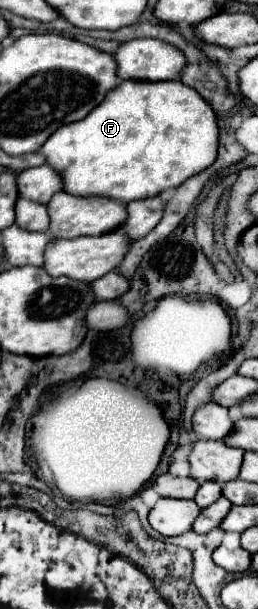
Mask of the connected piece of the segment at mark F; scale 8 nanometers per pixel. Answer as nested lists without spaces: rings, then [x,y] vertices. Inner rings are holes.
[[[124,80],[86,119],[62,127],[58,135],[50,135],[42,145],[42,155],[46,155],[46,161],[62,175],[64,191],[84,197],[106,195],[130,203],[178,187],[182,181],[210,167],[218,157],[218,123],[206,99],[180,80],[158,83]]]

